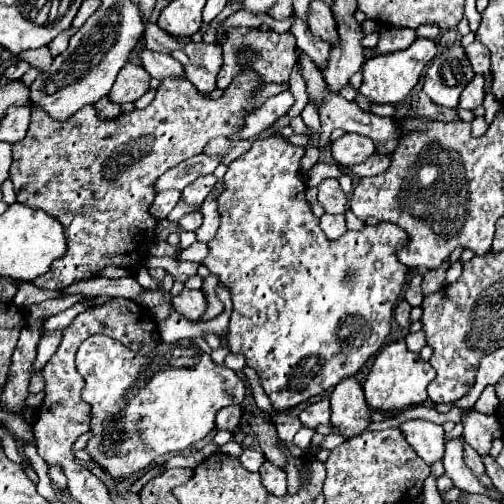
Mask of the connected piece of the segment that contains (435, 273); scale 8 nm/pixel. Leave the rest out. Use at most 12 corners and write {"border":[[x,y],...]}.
{"border":[[449,264],[423,274],[421,290],[425,296],[445,286]]}

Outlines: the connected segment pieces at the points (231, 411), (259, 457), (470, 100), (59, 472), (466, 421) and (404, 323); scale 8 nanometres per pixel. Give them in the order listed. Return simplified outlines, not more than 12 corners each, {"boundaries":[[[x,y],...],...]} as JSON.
{"boundaries":[[[227,406],[219,410],[215,428],[235,430],[243,408]],[[245,448],[239,460],[249,472],[263,464],[259,450]],[[483,76],[467,84],[459,98],[459,108],[473,110],[481,106]],[[50,465],[48,475],[59,488],[67,478],[60,466]],[[471,410],[463,438],[481,456],[489,456],[499,420]],[[401,300],[395,320],[401,328],[411,326],[411,304]]]}

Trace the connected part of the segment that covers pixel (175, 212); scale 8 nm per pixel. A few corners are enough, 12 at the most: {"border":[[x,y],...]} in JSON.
{"border":[[183,201],[169,213],[170,222],[179,223],[189,212],[201,210],[201,206],[191,207]]}

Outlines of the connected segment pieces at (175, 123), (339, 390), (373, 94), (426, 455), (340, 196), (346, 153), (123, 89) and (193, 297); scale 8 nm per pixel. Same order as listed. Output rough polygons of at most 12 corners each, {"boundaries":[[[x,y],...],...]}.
{"boundaries":[[[165,78],[113,120],[37,104],[15,142],[17,200],[59,218],[59,290],[135,270],[169,168],[237,136],[265,86],[219,100]],[[355,376],[331,392],[331,424],[345,438],[365,432],[369,408]],[[437,42],[409,48],[363,64],[359,94],[369,102],[401,102],[419,82]],[[427,420],[401,426],[411,448],[429,464],[443,460],[445,430]],[[335,178],[319,184],[319,204],[327,214],[343,214],[347,196]],[[345,134],[331,146],[333,158],[355,166],[375,154],[367,136]],[[127,64],[119,72],[109,98],[135,102],[149,90],[151,74]],[[183,290],[171,298],[187,320],[199,320],[207,310],[203,290]]]}

